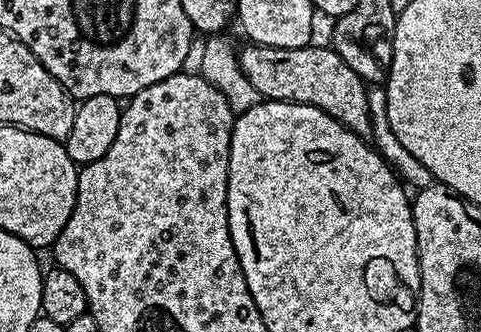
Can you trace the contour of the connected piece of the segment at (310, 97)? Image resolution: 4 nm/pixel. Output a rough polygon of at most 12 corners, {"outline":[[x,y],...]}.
{"outline":[[248,44],[263,99],[372,135],[369,87],[327,45]]}

